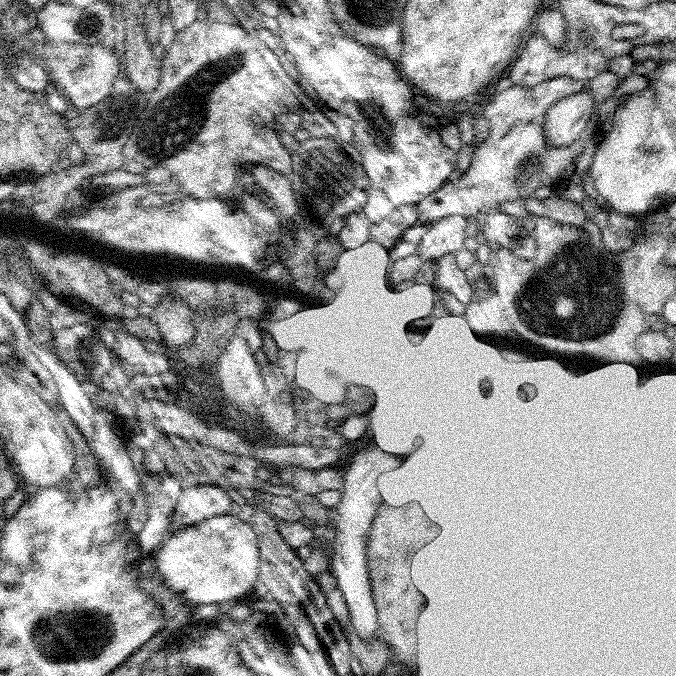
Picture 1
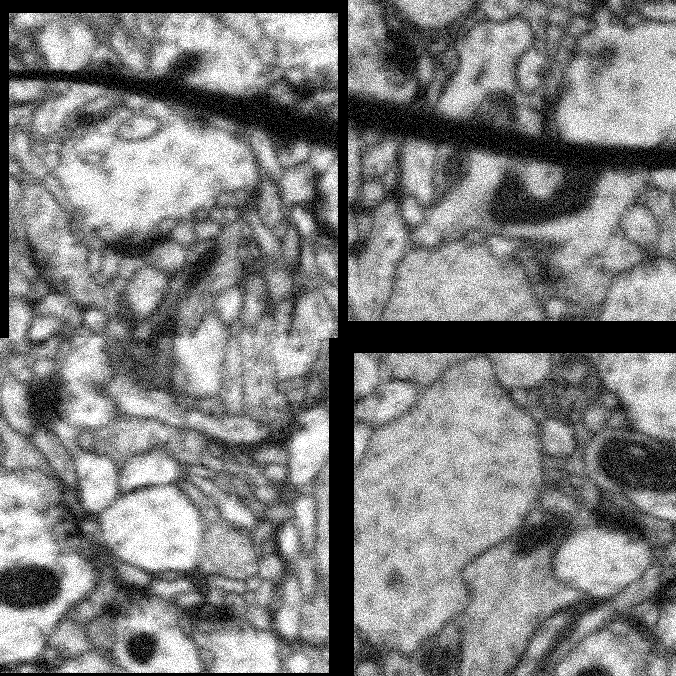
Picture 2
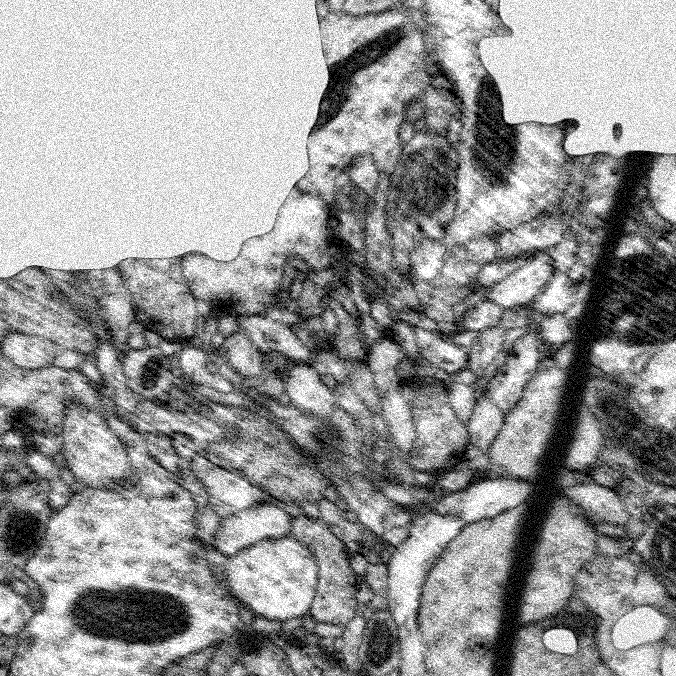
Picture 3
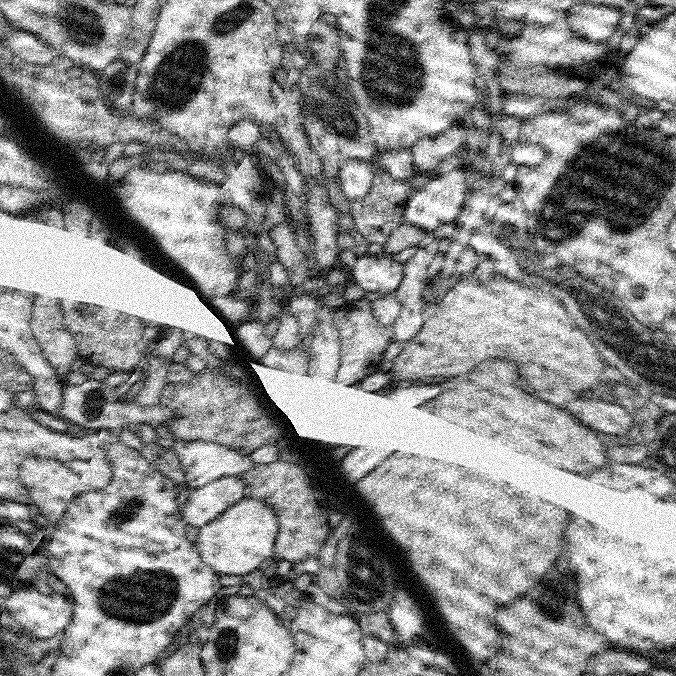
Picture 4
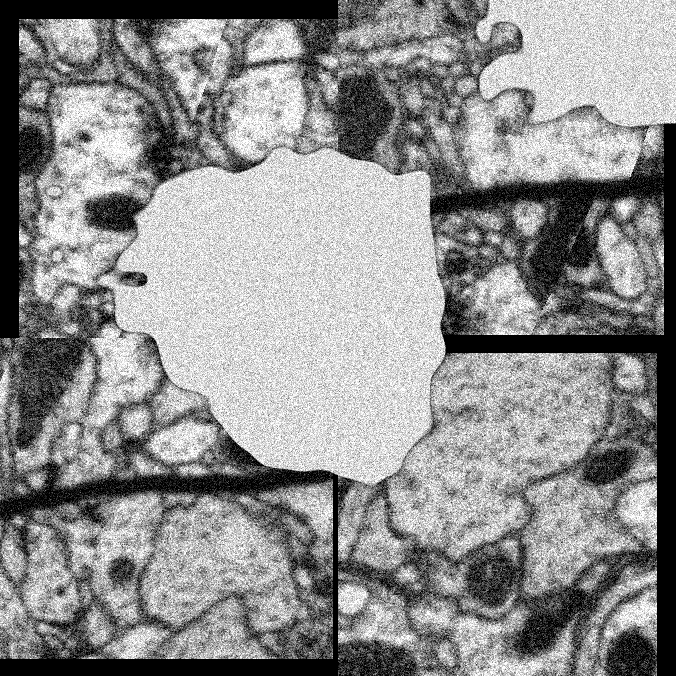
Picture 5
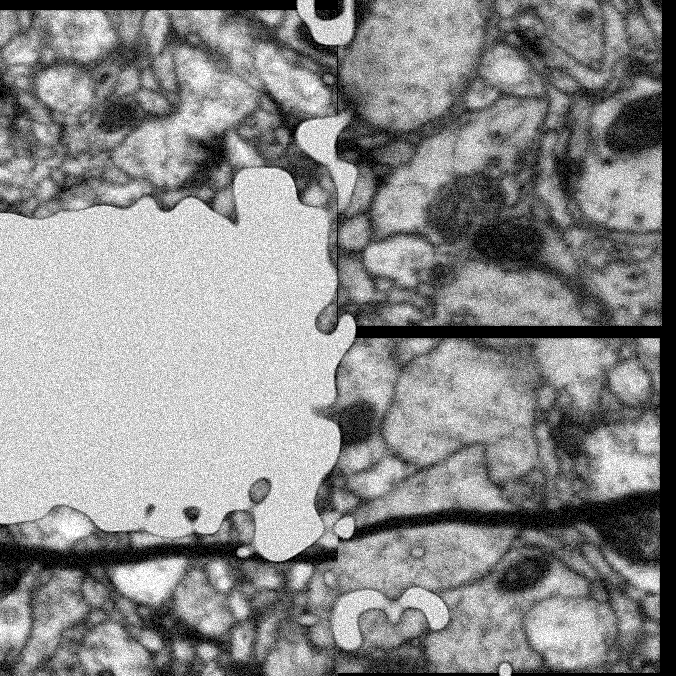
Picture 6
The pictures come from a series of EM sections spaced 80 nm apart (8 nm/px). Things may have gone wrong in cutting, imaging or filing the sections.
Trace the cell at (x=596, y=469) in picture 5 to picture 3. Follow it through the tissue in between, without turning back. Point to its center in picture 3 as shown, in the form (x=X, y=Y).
(x=554, y=674)

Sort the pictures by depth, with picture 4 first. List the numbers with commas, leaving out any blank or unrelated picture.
4, 3, 1, 2, 5, 6

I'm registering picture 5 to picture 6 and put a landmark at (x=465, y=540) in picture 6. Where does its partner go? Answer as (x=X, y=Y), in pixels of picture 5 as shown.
(x=561, y=424)

